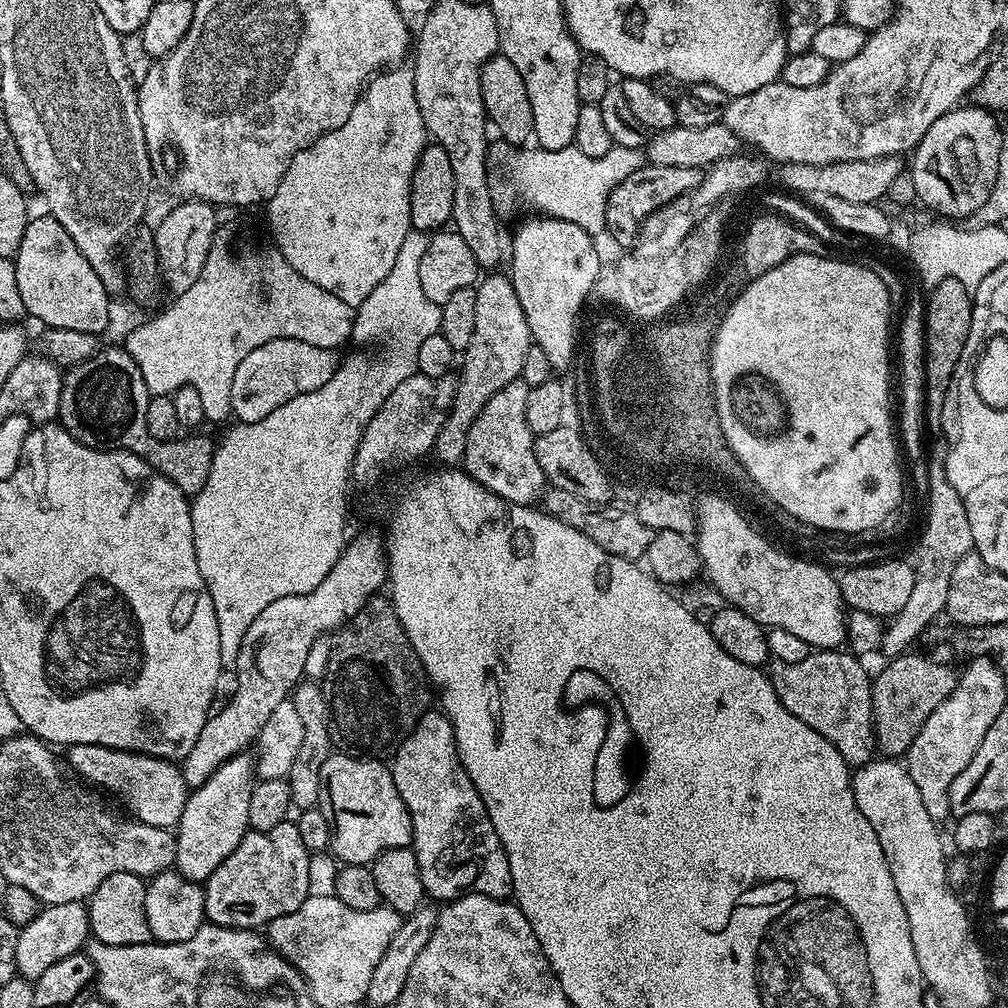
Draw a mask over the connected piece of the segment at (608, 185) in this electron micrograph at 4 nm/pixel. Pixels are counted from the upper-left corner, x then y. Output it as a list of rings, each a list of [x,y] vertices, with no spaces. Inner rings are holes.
[[[528,146],[505,154],[504,184],[509,194],[518,203],[533,208],[533,213],[574,222],[574,226],[597,234],[606,229],[606,202],[610,194],[627,176],[634,174],[634,170],[642,167],[645,160],[645,153],[638,148],[613,146],[610,154],[589,158],[575,146],[562,150]]]

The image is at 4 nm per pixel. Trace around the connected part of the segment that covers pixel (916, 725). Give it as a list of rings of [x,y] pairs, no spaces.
[[[912,650],[903,656],[891,657],[888,665],[880,673],[875,673],[872,682],[872,725],[881,757],[900,758],[908,753],[914,738],[918,738],[918,730],[926,726],[926,718],[930,718],[930,714],[934,714],[934,710],[938,710],[938,706],[942,706],[954,690],[957,669],[952,669],[948,665],[951,663],[943,659],[928,656],[919,656],[916,650]]]

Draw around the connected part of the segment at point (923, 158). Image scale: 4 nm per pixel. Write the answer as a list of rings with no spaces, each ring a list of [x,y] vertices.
[[[964,107],[942,114],[911,153],[910,175],[916,192],[920,188],[986,188],[984,176],[994,178],[998,174],[1002,133],[997,117],[984,108]]]

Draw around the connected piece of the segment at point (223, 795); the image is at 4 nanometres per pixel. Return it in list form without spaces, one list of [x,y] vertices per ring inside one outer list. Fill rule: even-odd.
[[[241,754],[230,758],[222,766],[218,766],[218,770],[214,774],[210,774],[210,778],[206,778],[206,782],[202,782],[202,786],[191,789],[186,806],[182,810],[180,823],[174,829],[176,837],[174,868],[187,880],[207,881],[208,875],[214,870],[218,870],[218,866],[226,858],[230,858],[230,854],[236,849],[238,842],[242,842],[244,833],[249,831],[248,811],[250,810],[250,794],[254,783],[253,772],[253,757],[248,754]]]

